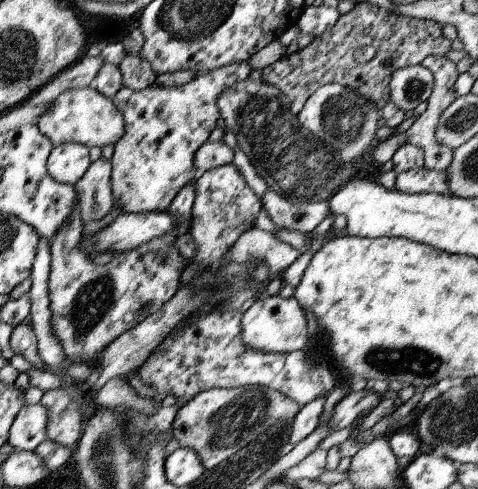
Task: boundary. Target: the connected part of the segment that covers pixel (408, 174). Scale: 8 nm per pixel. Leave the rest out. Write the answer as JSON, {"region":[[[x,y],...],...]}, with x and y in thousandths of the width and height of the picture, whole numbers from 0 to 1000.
{"region":[[[858,344],[858,348],[831,354],[826,380],[837,393],[849,397],[918,397],[946,401],[937,380],[937,344],[933,348],[895,348],[883,344]]]}

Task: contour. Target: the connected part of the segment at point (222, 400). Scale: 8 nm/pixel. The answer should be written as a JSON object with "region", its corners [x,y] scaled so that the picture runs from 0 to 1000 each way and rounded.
{"region":[[[523,787],[502,793],[441,793],[418,802],[377,834],[362,859],[362,892],[377,916],[402,916],[429,959],[446,959],[464,941],[531,904],[571,871],[607,867],[630,830],[584,798]]]}

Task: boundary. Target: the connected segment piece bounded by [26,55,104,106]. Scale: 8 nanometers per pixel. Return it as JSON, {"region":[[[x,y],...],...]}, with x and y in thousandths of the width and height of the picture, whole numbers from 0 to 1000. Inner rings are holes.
{"region":[[[174,112],[159,131],[119,151],[54,207],[61,207],[67,217],[92,217],[96,209],[109,209],[142,182],[180,180],[201,160],[213,135],[218,123],[211,112],[188,117]]]}

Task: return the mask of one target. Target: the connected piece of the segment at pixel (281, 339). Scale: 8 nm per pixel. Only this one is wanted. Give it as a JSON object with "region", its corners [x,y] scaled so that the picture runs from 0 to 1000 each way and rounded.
{"region":[[[569,603],[554,611],[540,607],[531,622],[506,642],[502,654],[502,691],[519,712],[559,720],[561,724],[607,724],[623,720],[644,699],[640,646],[623,613],[613,605],[590,609]]]}

